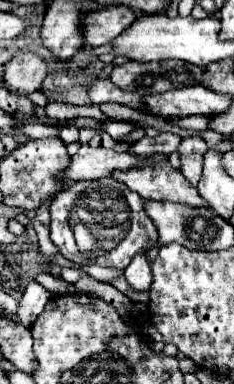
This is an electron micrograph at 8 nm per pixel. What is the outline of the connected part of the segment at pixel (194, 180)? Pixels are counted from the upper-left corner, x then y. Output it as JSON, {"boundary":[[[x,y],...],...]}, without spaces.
{"boundary":[[[199,135],[185,137],[181,141],[181,145],[179,145],[179,153],[181,153],[181,173],[187,177],[187,181],[191,185],[197,185],[199,183],[205,151],[207,151],[207,143]]]}

